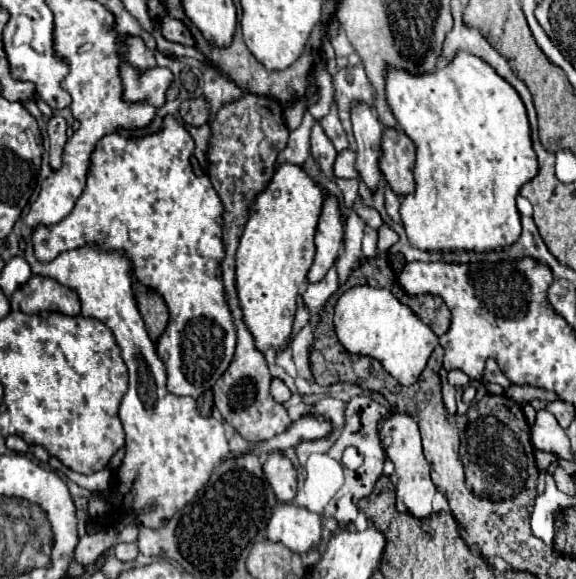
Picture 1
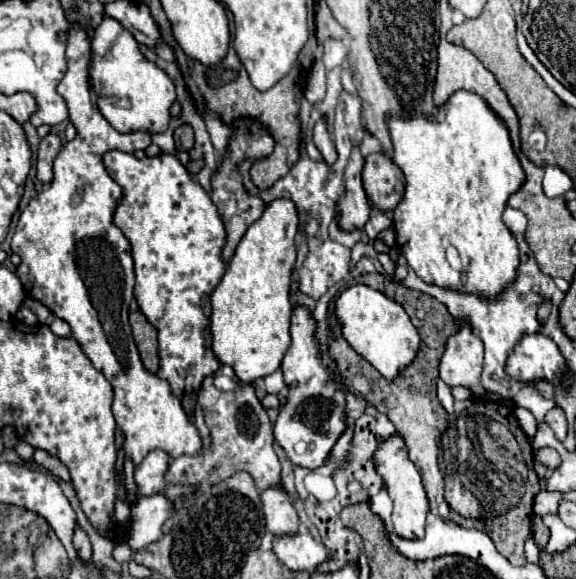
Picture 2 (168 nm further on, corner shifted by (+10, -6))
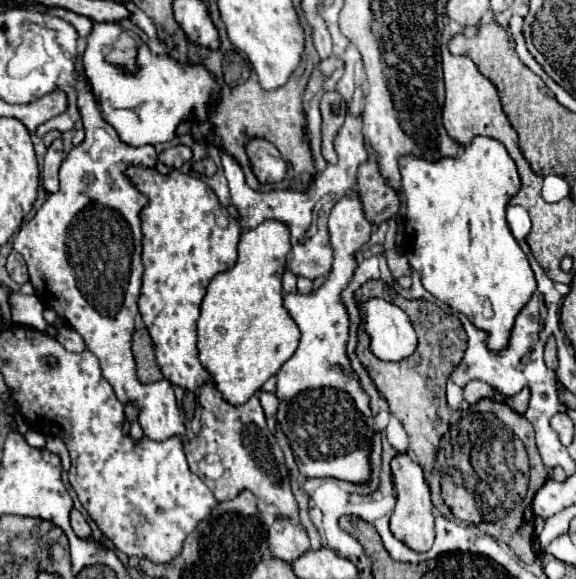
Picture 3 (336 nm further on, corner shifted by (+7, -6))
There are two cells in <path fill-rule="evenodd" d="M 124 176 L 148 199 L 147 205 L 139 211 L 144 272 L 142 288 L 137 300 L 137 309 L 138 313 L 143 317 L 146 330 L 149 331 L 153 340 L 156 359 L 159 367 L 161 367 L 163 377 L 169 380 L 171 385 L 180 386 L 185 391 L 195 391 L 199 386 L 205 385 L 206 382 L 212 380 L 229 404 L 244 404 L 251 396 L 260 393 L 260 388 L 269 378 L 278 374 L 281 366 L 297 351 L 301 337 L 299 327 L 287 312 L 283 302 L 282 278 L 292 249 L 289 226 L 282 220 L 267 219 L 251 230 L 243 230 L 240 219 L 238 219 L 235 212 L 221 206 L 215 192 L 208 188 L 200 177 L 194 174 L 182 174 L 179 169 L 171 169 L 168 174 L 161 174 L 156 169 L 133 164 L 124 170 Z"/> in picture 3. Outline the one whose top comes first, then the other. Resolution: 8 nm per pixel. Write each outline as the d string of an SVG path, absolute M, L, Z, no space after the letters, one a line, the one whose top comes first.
M133 164L124 170L124 176L148 199L147 205L139 211L144 272L137 300L138 313L143 317L146 330L153 340L163 377L171 385L180 386L185 391L195 391L212 379L211 373L198 358L198 318L202 299L213 277L235 265L243 227L235 212L221 206L215 192L194 174L182 174L179 169L171 169L168 174L161 174L156 169Z
M267 219L251 230L243 230L238 243L238 257L235 265L233 265L233 268L215 275L211 280L211 283L207 285L205 297L202 299L200 308L200 318L198 318L198 358L206 370L211 373L211 380L214 381L216 388L219 389L219 392L221 392L223 398L225 398L229 404L244 404L251 396L260 393L260 388L263 387L263 384L265 384L269 378L272 378L272 376L276 376L281 366L283 366L283 364L293 356L294 352L297 351L301 334L299 327L295 324L295 320L291 318L291 315L287 312L287 308L285 308L282 287L282 278L287 268L286 263L289 259L291 249L289 226L287 226L285 222L282 222L282 220Z

